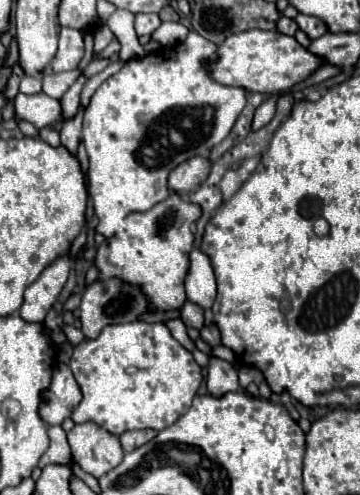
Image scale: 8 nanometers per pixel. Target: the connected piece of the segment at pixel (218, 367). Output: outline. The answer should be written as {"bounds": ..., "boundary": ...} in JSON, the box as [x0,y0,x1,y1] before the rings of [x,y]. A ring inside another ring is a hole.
{"bounds":[207,359,239,397],"boundary":[[[209,359],[207,389],[213,397],[223,397],[231,391],[237,391],[239,383],[237,383],[237,373],[233,365],[223,359]]]}

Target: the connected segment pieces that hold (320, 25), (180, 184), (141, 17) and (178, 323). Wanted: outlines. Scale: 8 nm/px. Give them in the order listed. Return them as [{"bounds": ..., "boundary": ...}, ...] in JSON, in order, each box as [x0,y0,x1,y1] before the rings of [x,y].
[{"bounds":[295,13,329,39],"boundary":[[[299,13],[299,15],[295,17],[295,21],[297,21],[299,29],[305,31],[311,39],[317,39],[317,37],[321,37],[323,33],[329,31],[327,25],[325,25],[319,17],[313,17],[313,15],[303,15],[303,13]]]},{"bounds":[169,157,211,193],"boundary":[[[191,157],[183,161],[179,167],[175,167],[169,175],[169,187],[177,193],[189,193],[195,187],[199,187],[211,171],[211,161],[207,157]]]},{"bounds":[135,13,161,35],"boundary":[[[137,13],[135,15],[135,31],[137,35],[151,35],[161,25],[157,13]]]},{"bounds":[165,317,195,351],"boundary":[[[177,317],[177,319],[169,319],[169,321],[165,321],[165,325],[167,325],[167,329],[171,331],[171,335],[187,349],[187,351],[193,351],[195,349],[195,343],[189,339],[189,335],[187,335],[187,327],[185,327],[185,323]]]}]

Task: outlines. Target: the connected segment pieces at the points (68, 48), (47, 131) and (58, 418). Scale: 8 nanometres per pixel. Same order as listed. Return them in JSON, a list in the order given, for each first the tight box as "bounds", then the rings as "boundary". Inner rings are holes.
[{"bounds":[51,29,85,71],"boundary":[[[61,29],[59,49],[51,61],[53,71],[71,71],[79,65],[85,53],[85,31],[83,29]]]},{"bounds":[39,127,59,147],"boundary":[[[41,127],[41,129],[39,129],[39,137],[41,137],[43,141],[47,141],[49,145],[53,145],[53,147],[59,145],[59,131],[57,131],[55,127]]]},{"bounds":[41,365,81,425],"boundary":[[[59,365],[53,371],[53,381],[45,391],[45,401],[41,403],[41,417],[47,425],[61,425],[81,401],[81,389],[67,365]]]}]

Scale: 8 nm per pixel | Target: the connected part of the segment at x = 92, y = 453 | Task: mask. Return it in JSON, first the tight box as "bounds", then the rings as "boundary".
{"bounds":[67,421,125,479],"boundary":[[[93,421],[75,425],[67,433],[67,439],[79,467],[97,479],[115,469],[119,461],[123,461],[125,453],[119,445],[119,437],[95,425]]]}

